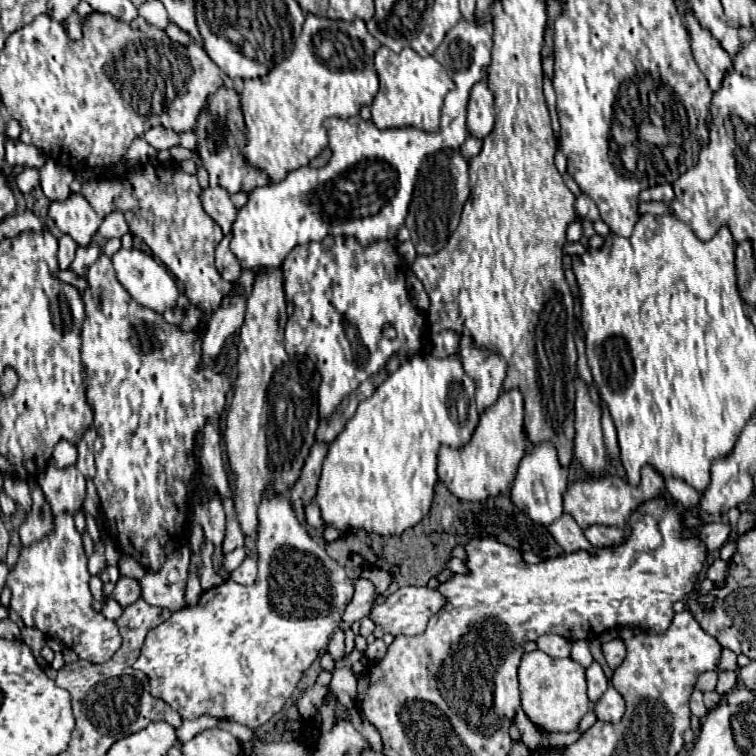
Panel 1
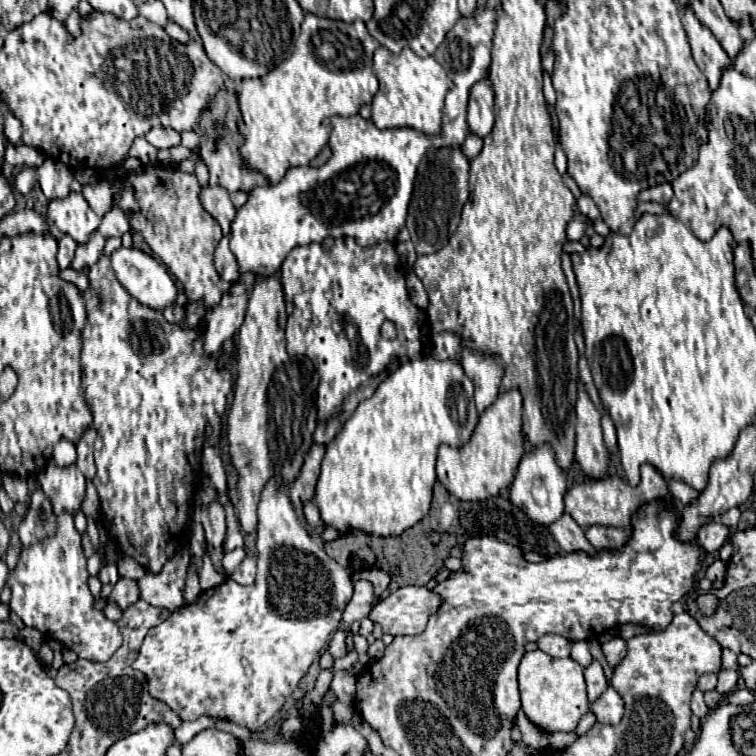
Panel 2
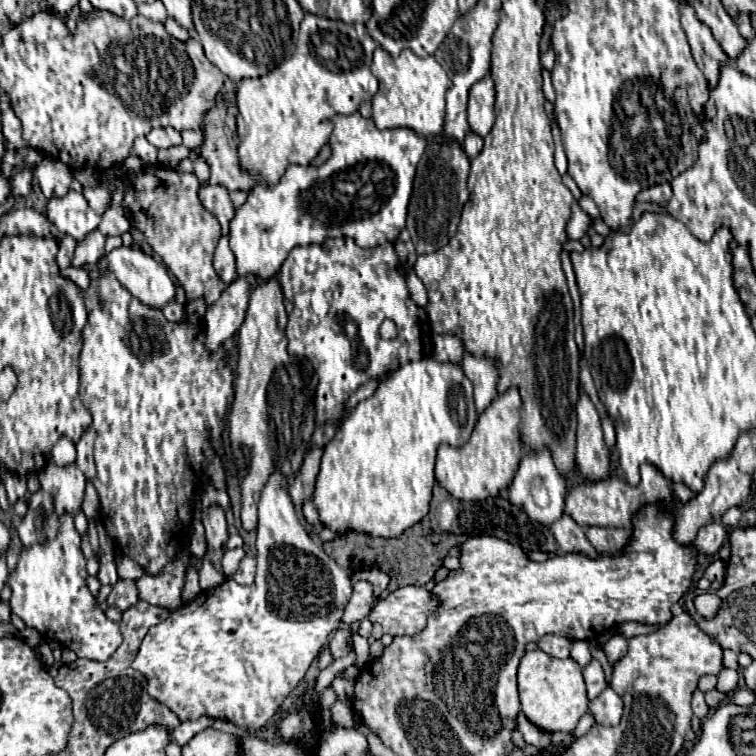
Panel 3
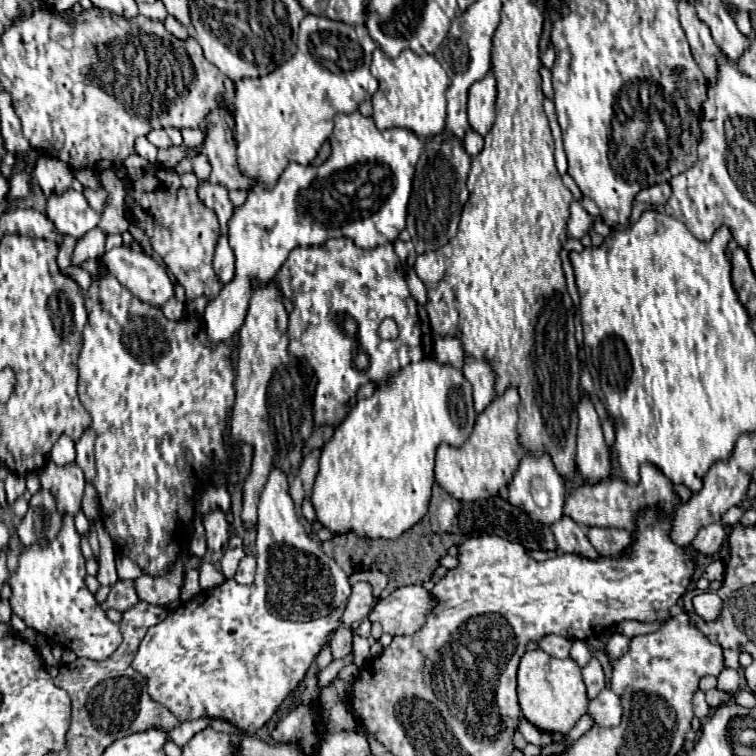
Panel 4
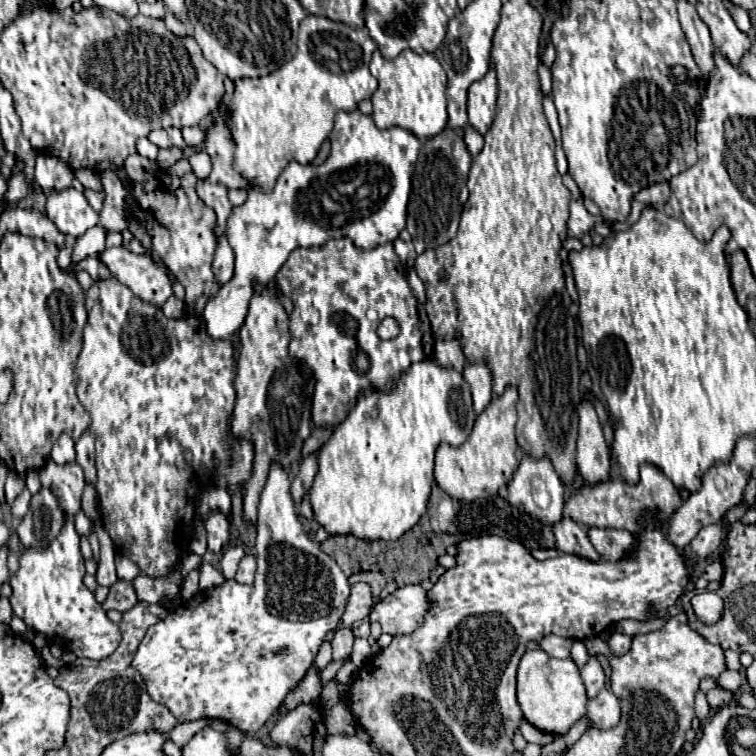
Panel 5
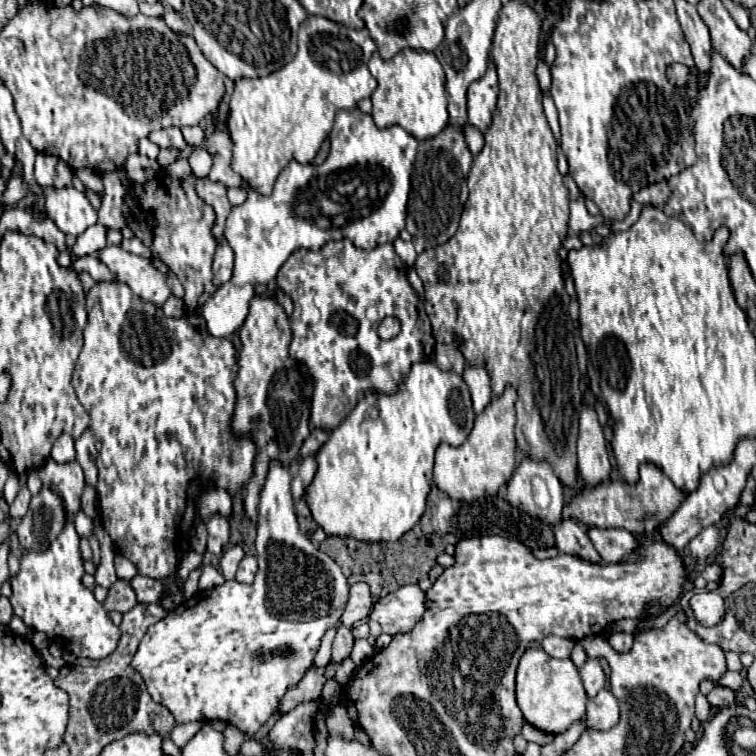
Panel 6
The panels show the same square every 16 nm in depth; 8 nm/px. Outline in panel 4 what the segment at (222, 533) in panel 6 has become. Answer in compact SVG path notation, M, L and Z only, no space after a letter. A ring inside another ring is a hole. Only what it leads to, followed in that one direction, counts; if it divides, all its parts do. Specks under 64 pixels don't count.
M212 508L208 514L200 516L202 524L206 528L206 538L208 538L208 550L222 550L228 542L228 522L226 516L220 508Z

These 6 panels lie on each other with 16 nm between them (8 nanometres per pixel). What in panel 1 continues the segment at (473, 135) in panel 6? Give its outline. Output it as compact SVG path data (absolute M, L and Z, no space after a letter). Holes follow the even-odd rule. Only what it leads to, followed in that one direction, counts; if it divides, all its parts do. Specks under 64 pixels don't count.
M468 136L468 140L462 144L462 148L460 148L460 154L466 158L466 160L470 160L472 156L476 156L478 152L480 152L480 140L478 138L474 138L474 136Z

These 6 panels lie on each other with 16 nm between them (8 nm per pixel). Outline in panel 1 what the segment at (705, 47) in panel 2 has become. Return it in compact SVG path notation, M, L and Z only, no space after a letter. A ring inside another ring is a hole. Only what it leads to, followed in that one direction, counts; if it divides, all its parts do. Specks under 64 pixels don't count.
M690 10L684 14L684 24L690 34L694 60L698 64L700 72L706 76L710 90L718 92L722 88L724 76L732 70L732 58L716 44L716 40L712 40L712 36L708 32L704 32L700 28L698 20L692 16Z

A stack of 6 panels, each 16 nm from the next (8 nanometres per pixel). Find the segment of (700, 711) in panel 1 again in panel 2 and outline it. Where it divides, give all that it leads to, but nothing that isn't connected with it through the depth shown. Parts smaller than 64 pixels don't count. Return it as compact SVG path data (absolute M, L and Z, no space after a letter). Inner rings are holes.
M694 690L690 706L692 706L692 712L694 712L698 718L704 718L704 716L708 714L708 708L706 708L706 704L704 704L704 698L702 698L702 692L700 692L700 690Z

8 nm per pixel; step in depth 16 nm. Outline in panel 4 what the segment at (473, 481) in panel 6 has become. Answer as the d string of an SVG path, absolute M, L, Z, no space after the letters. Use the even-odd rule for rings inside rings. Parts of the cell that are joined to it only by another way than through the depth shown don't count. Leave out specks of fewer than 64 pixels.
M508 388L502 396L496 396L492 404L478 416L476 426L468 442L460 448L440 444L436 452L436 482L454 498L472 502L488 496L496 496L502 488L512 482L512 476L520 462L520 440L518 440L518 404L520 394L516 388Z

